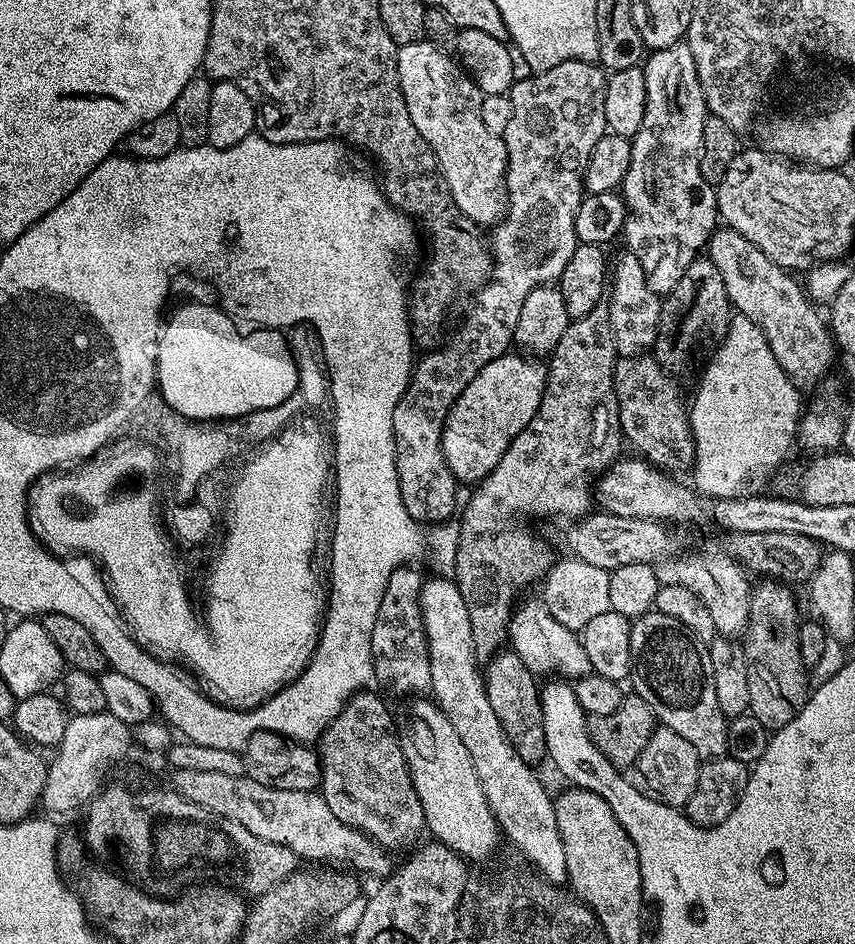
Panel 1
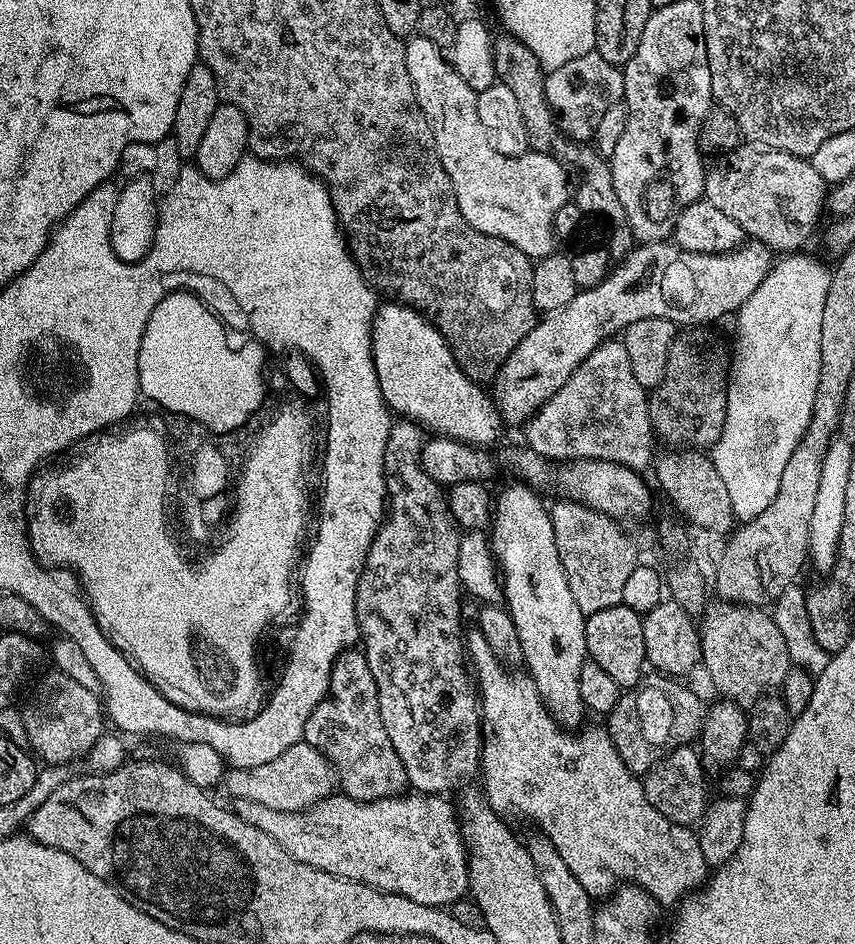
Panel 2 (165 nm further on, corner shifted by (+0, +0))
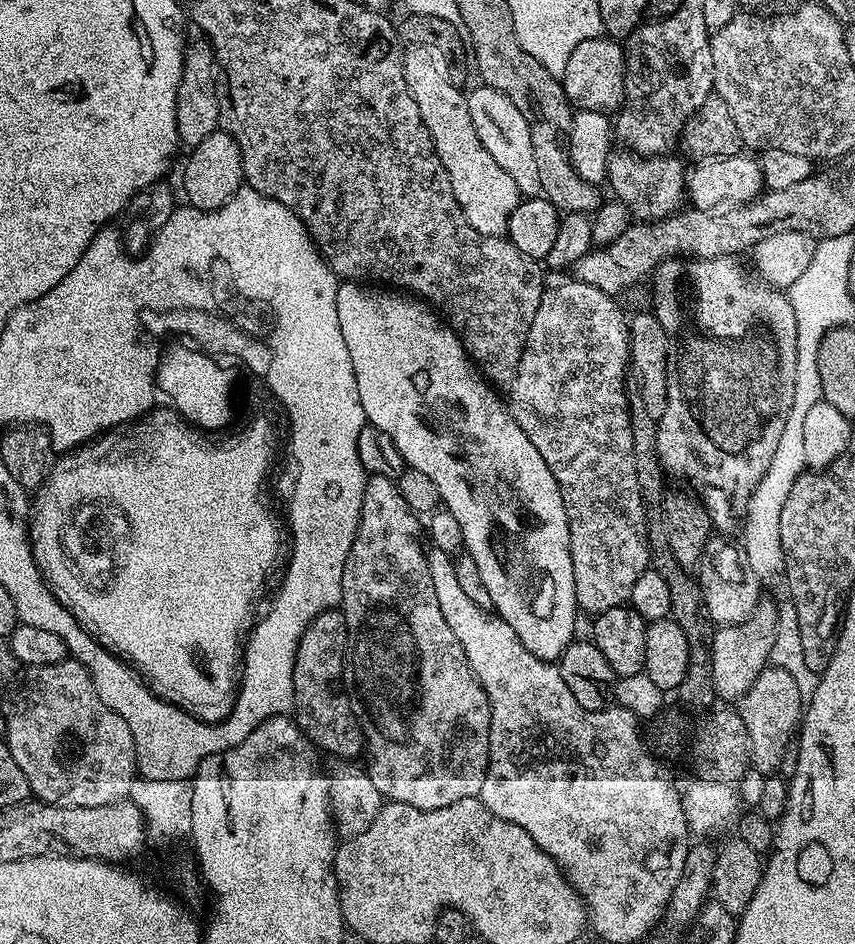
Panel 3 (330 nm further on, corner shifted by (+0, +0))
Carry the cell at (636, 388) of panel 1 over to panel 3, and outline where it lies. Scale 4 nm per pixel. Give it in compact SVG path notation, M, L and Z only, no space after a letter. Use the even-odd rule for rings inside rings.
M709 539L704 545L704 556L698 565L698 583L705 599L712 623L716 626L741 624L756 609L762 599L762 582L754 574L739 543L727 544L724 540Z

